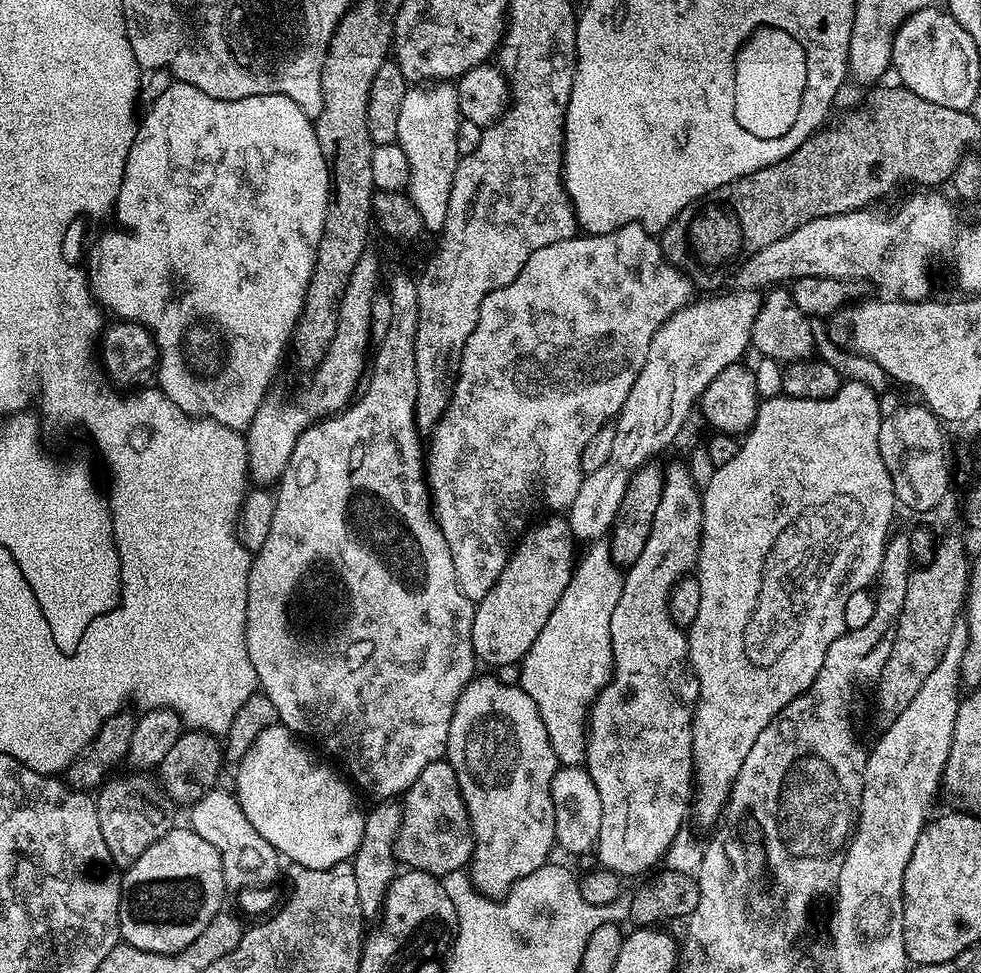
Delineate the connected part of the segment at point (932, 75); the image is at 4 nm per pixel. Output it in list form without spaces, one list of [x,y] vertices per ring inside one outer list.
[[[919,8],[910,13],[892,35],[891,67],[894,72],[896,68],[896,76],[900,79],[897,81],[926,102],[935,102],[936,96],[940,96],[944,84],[940,67],[948,60],[948,52],[952,52],[952,44],[956,44],[956,36],[960,36],[962,28],[947,10],[939,12],[938,8]]]

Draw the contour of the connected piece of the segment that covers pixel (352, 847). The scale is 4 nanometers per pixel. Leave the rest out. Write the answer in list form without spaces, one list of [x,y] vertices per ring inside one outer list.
[[[279,722],[262,730],[262,734],[258,734],[254,740],[254,746],[250,746],[243,759],[235,765],[234,795],[250,826],[254,826],[254,830],[258,830],[258,834],[262,834],[262,838],[266,838],[266,842],[270,842],[270,846],[274,846],[285,861],[306,866],[310,870],[322,870],[351,861],[355,856],[362,842],[366,812],[360,809],[356,801],[357,793],[353,785],[334,769],[327,768],[306,745],[299,742],[304,743],[298,739],[297,733]]]

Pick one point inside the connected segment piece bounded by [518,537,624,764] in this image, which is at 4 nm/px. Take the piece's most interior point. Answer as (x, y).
(571, 660)

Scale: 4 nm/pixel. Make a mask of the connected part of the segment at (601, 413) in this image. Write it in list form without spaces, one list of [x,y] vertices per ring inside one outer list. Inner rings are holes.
[[[628,226],[615,236],[614,233],[608,232],[605,236],[583,236],[577,234],[571,236],[569,240],[562,242],[550,242],[550,246],[542,246],[542,250],[534,250],[534,254],[530,254],[530,258],[520,267],[518,278],[514,278],[514,282],[510,282],[510,286],[502,286],[498,290],[494,290],[484,299],[482,306],[478,310],[478,322],[474,326],[474,330],[470,334],[470,338],[466,338],[466,344],[460,352],[460,367],[456,369],[456,385],[452,387],[452,401],[448,404],[448,409],[442,414],[442,418],[436,427],[430,433],[430,439],[426,444],[426,483],[430,489],[430,500],[434,505],[434,515],[436,523],[439,524],[442,534],[446,538],[446,546],[450,546],[450,558],[454,558],[454,574],[458,578],[458,586],[462,590],[462,594],[466,594],[466,598],[470,598],[473,602],[480,601],[484,595],[494,586],[494,582],[498,580],[498,574],[502,572],[511,556],[514,545],[524,535],[529,527],[530,521],[528,516],[532,516],[535,512],[540,512],[543,508],[549,508],[549,513],[560,514],[571,508],[574,502],[574,494],[578,494],[578,486],[582,479],[580,471],[580,463],[582,462],[582,450],[586,450],[586,442],[590,442],[590,438],[594,438],[594,434],[598,434],[598,430],[602,430],[602,426],[609,423],[613,418],[620,415],[622,406],[626,402],[626,394],[630,394],[630,386],[634,386],[634,378],[638,378],[638,374],[642,370],[642,366],[646,362],[646,354],[650,350],[650,342],[654,334],[669,320],[679,308],[686,307],[693,299],[694,285],[684,273],[679,272],[670,261],[664,257],[660,249],[660,241],[653,233],[647,232],[645,228],[639,226]]]

